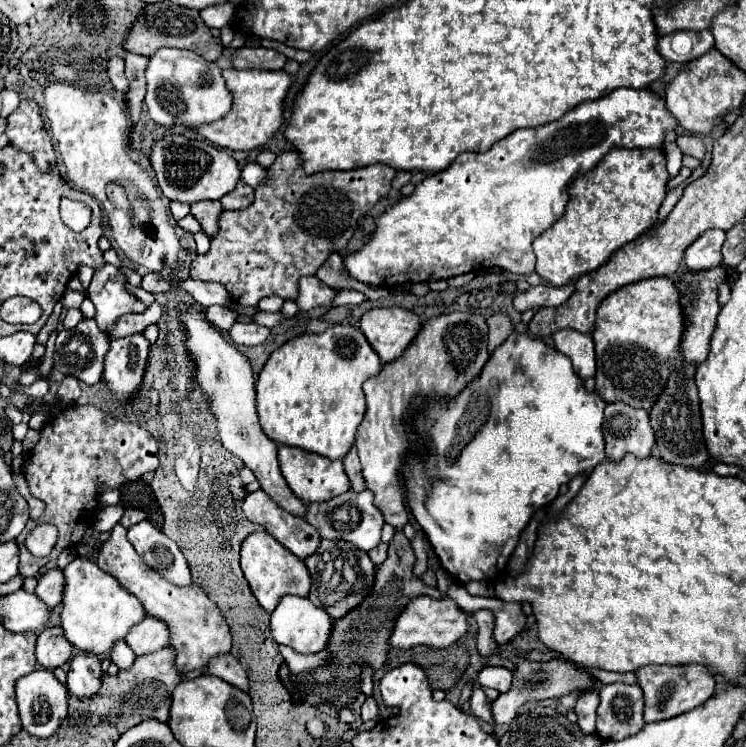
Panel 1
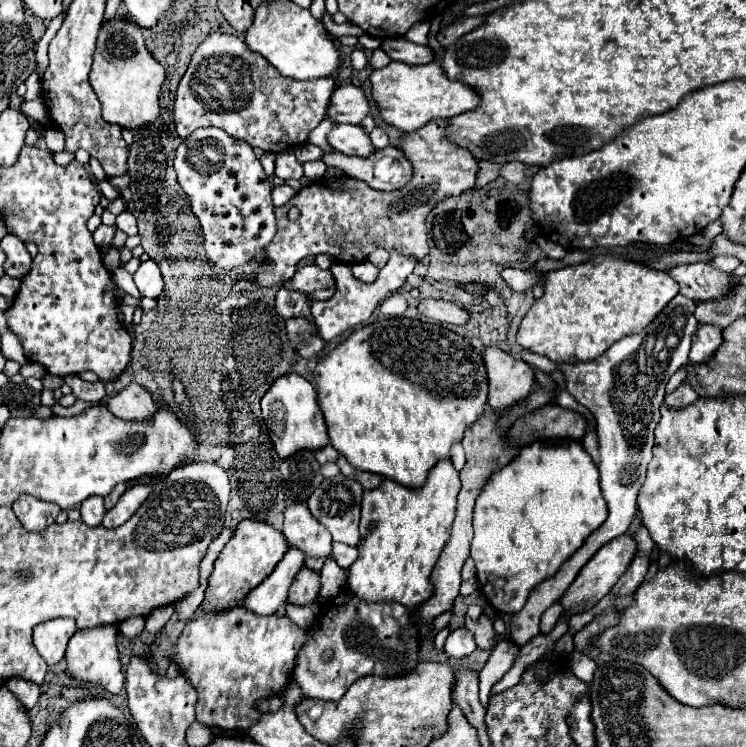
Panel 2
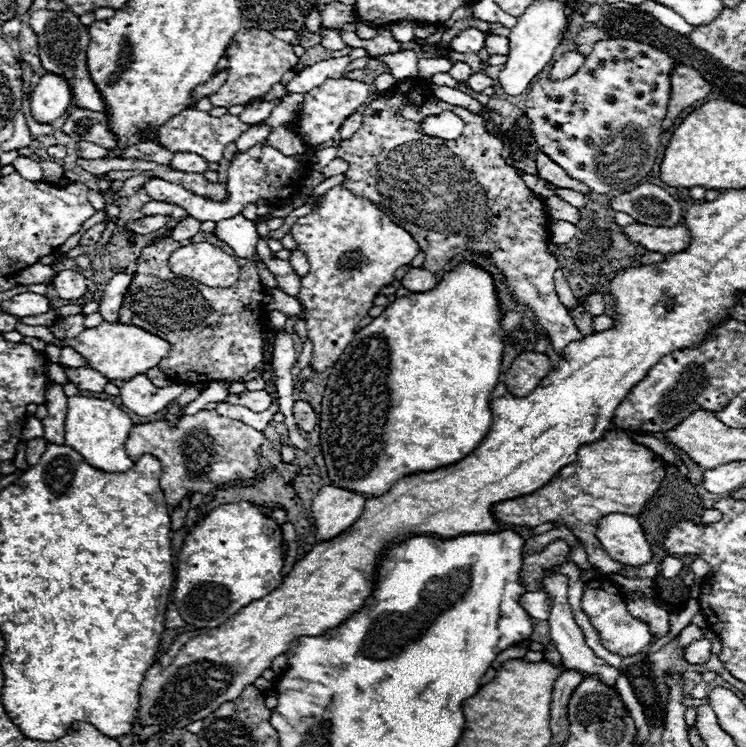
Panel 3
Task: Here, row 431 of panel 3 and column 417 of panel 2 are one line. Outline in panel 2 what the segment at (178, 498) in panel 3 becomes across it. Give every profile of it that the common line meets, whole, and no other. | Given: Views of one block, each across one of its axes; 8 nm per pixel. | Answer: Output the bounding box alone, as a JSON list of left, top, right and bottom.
[256,120,478,286]

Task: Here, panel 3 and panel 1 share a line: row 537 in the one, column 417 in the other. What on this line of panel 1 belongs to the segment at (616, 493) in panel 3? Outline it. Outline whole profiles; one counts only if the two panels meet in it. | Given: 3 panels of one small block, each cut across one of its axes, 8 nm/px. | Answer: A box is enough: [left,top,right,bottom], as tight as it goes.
[296,530,442,712]

